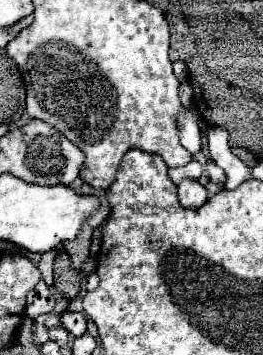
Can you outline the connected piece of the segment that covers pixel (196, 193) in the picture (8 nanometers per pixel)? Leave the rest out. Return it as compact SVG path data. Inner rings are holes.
M182 180L178 184L178 200L184 208L200 208L208 200L206 188L198 180Z

